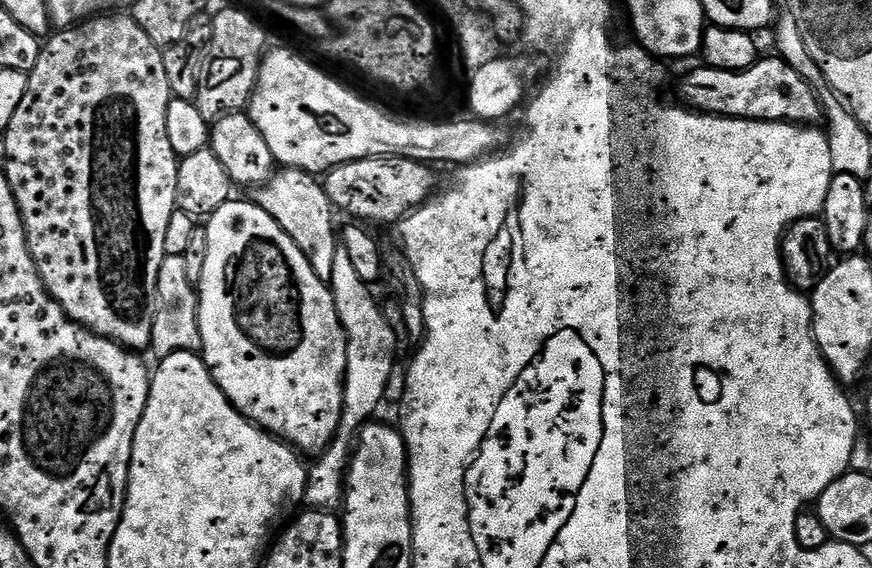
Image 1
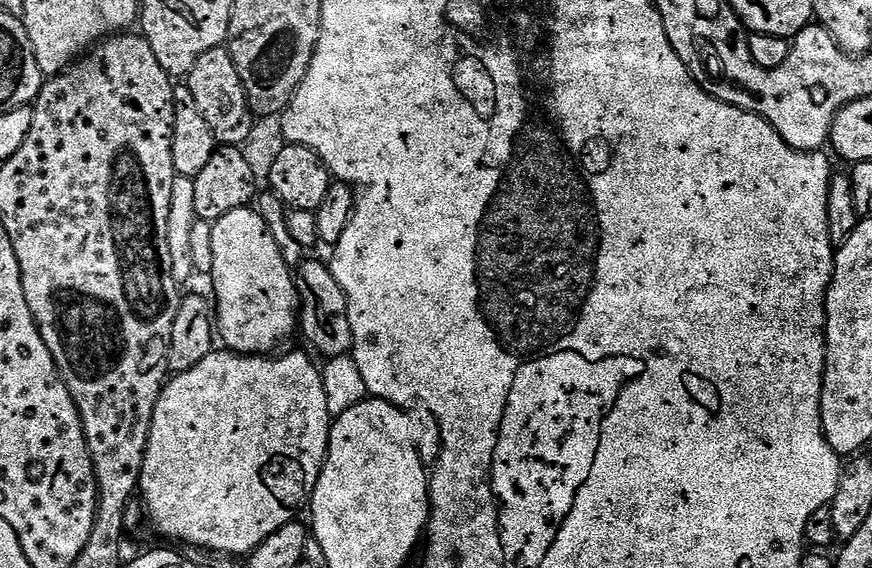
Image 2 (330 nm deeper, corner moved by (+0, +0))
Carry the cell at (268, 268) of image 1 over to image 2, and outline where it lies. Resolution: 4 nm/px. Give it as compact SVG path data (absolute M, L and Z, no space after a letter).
M249 206L246 208L239 208L238 210L230 210L230 214L226 214L222 218L218 218L212 225L212 233L214 234L214 266L210 273L212 279L212 288L216 291L216 300L214 296L214 320L218 325L218 336L222 341L224 340L223 347L225 349L238 352L241 356L259 356L261 354L268 354L273 351L272 348L279 340L284 340L293 331L294 333L298 328L298 313L301 309L300 298L296 295L296 281L294 279L294 272L291 267L288 267L286 262L283 261L282 253L278 250L278 245L271 232L268 229L266 221L260 217L259 212L255 207Z

